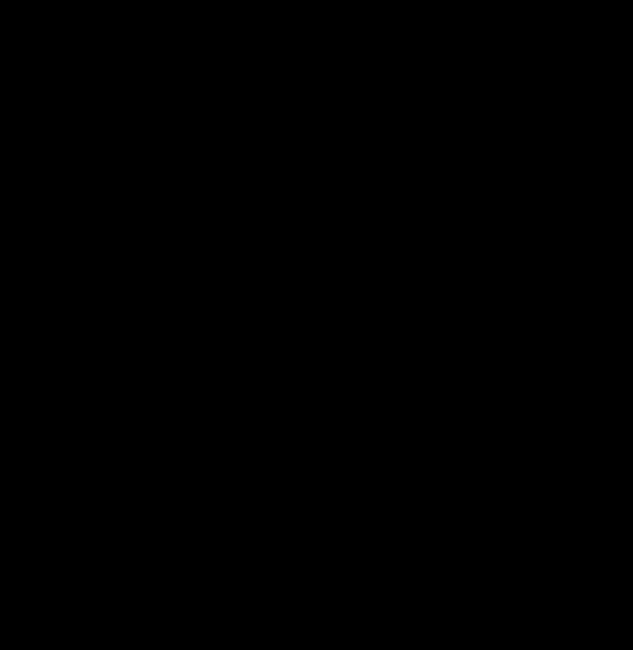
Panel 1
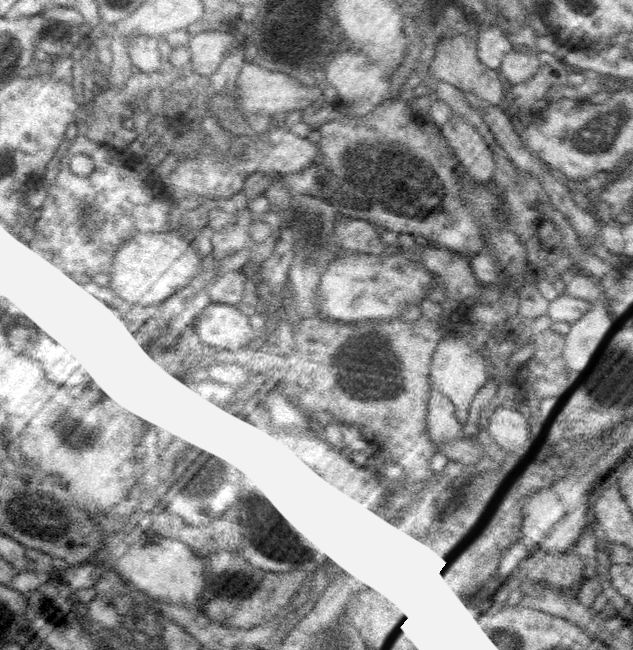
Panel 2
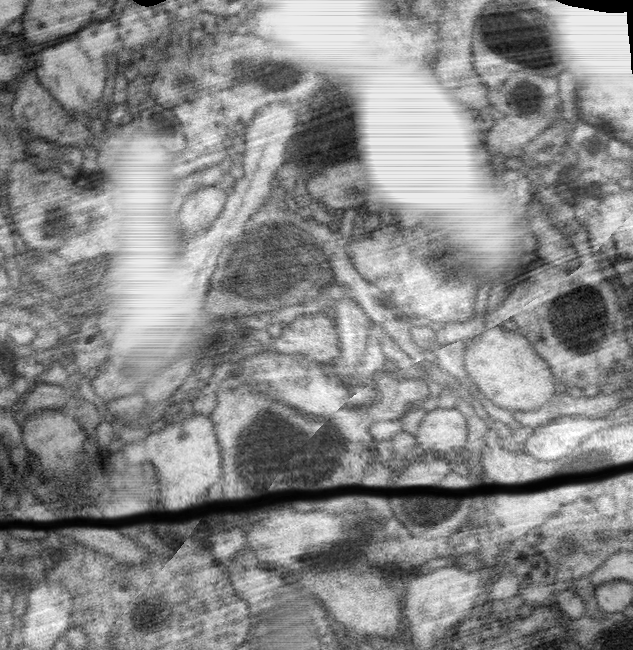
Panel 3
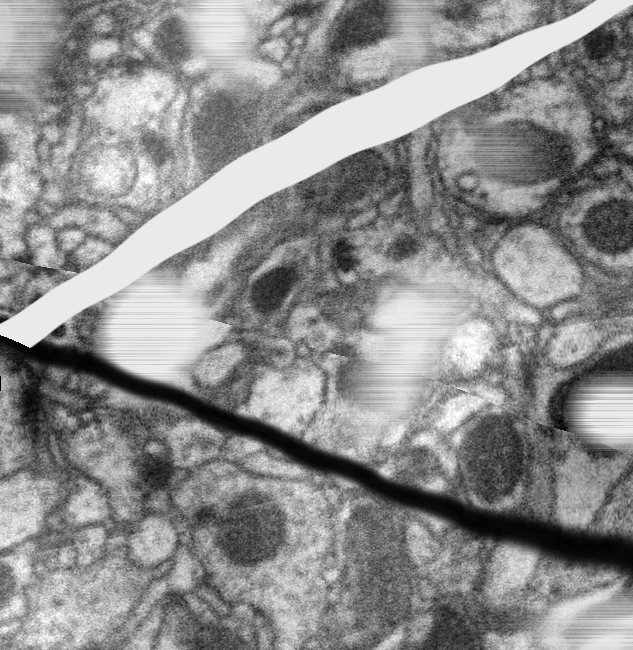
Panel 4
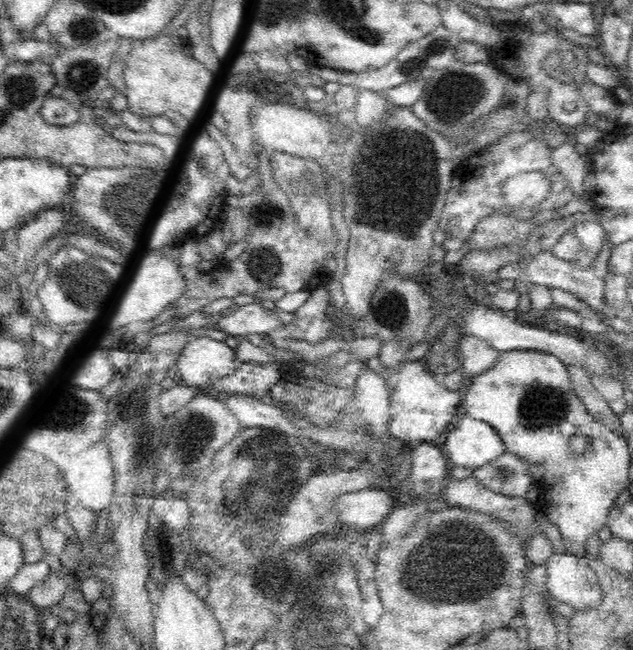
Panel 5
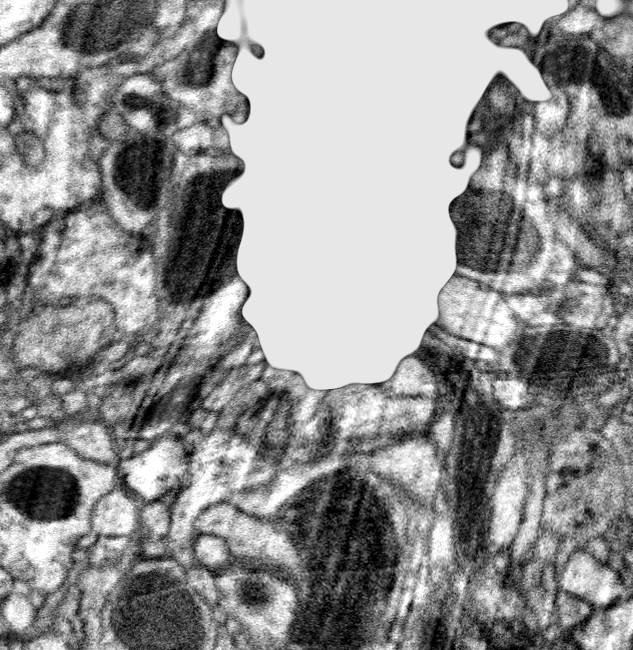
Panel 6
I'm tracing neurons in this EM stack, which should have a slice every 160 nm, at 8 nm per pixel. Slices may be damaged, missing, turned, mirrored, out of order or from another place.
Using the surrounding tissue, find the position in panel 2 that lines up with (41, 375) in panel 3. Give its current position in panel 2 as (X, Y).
(603, 293)

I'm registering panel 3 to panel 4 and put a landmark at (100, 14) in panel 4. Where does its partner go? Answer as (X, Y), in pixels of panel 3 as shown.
(65, 124)

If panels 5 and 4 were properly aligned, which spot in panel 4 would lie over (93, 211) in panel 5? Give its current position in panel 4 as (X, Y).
(594, 161)

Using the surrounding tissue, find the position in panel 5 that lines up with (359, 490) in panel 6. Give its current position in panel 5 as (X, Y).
(252, 445)

